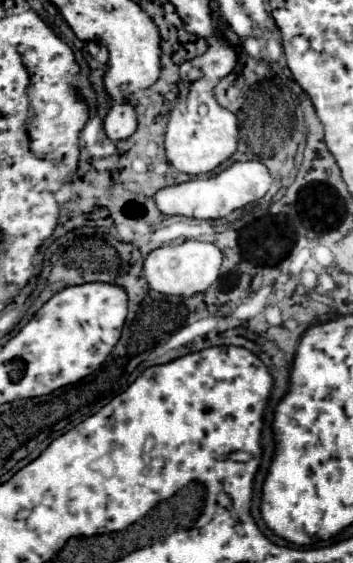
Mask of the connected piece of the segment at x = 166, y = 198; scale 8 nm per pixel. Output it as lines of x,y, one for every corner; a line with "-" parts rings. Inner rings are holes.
236,161
228,169
220,171
218,175
206,177
206,179
190,179
180,185
164,187
156,191
154,201
158,209
164,215
184,215
184,217
196,217
196,219
220,219
232,213
234,209
252,203
266,195
266,191
272,185
272,175
268,167
262,161

